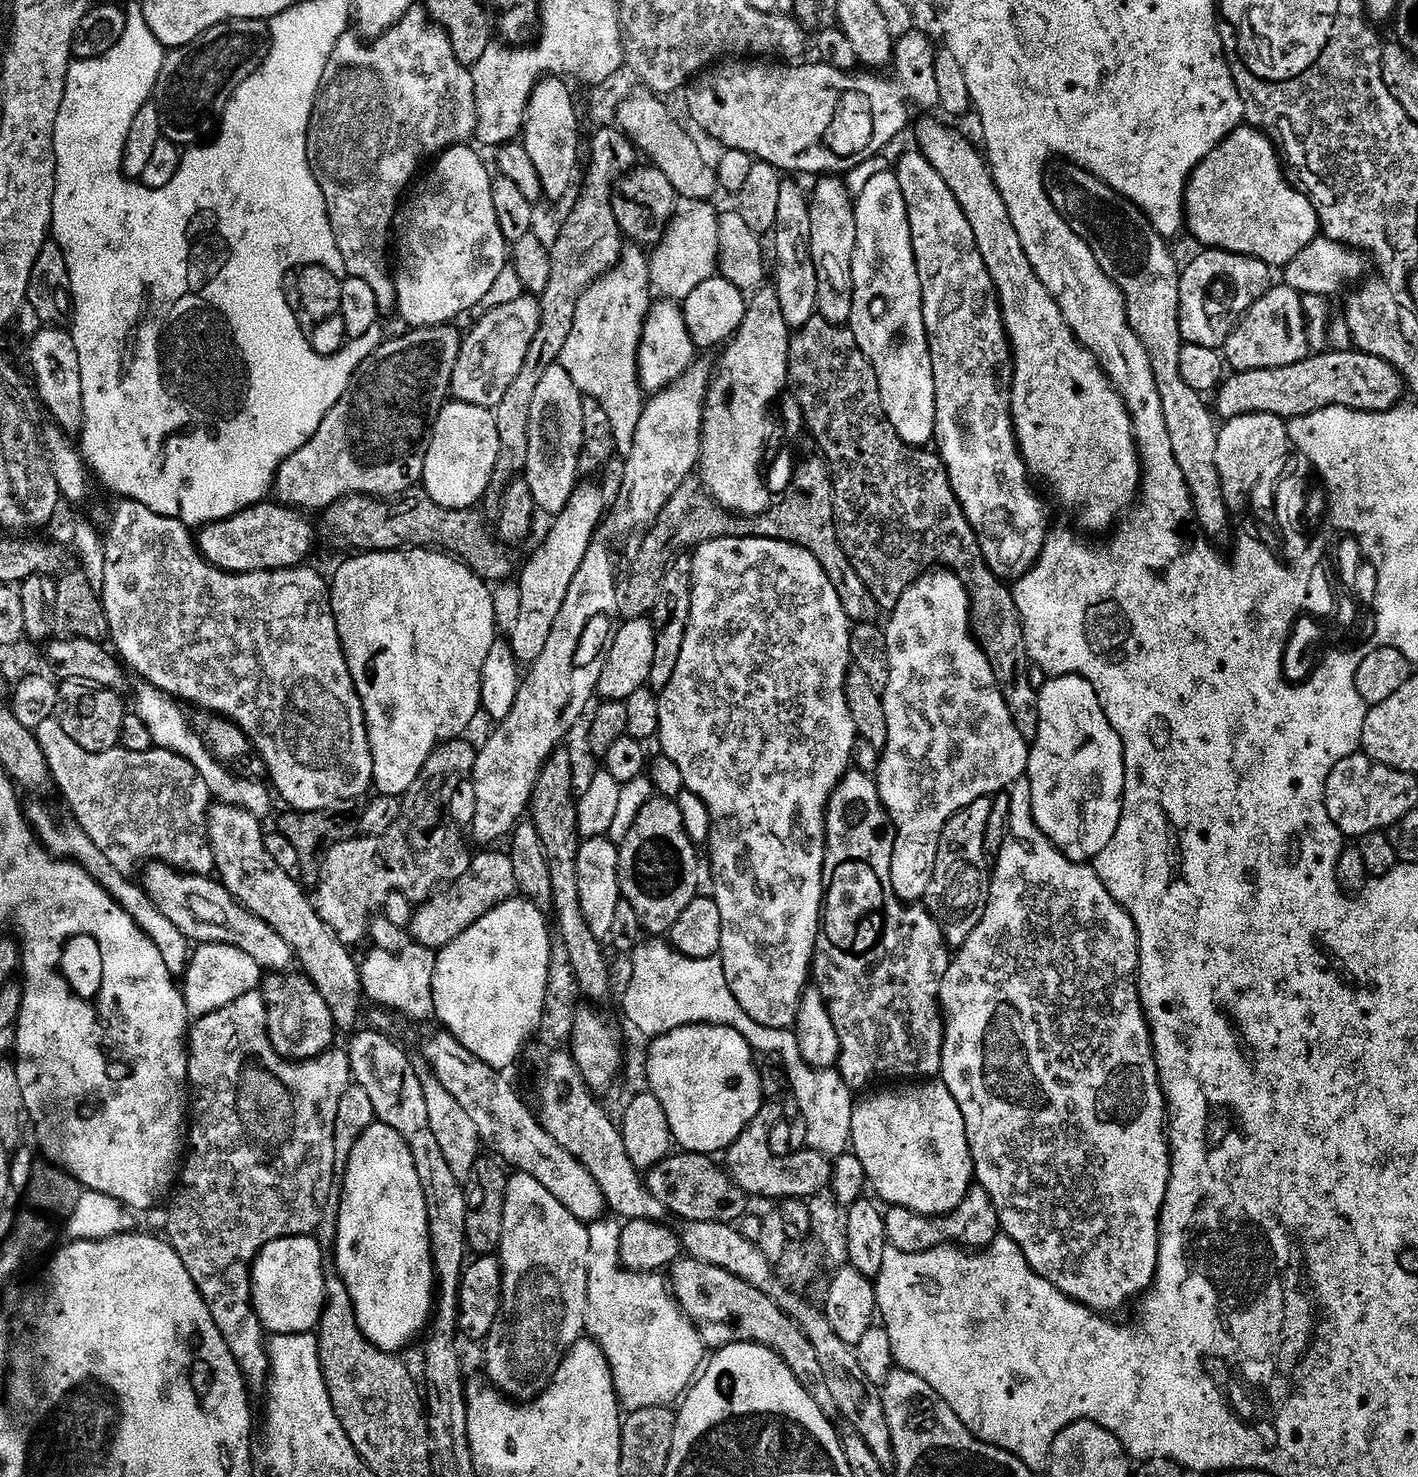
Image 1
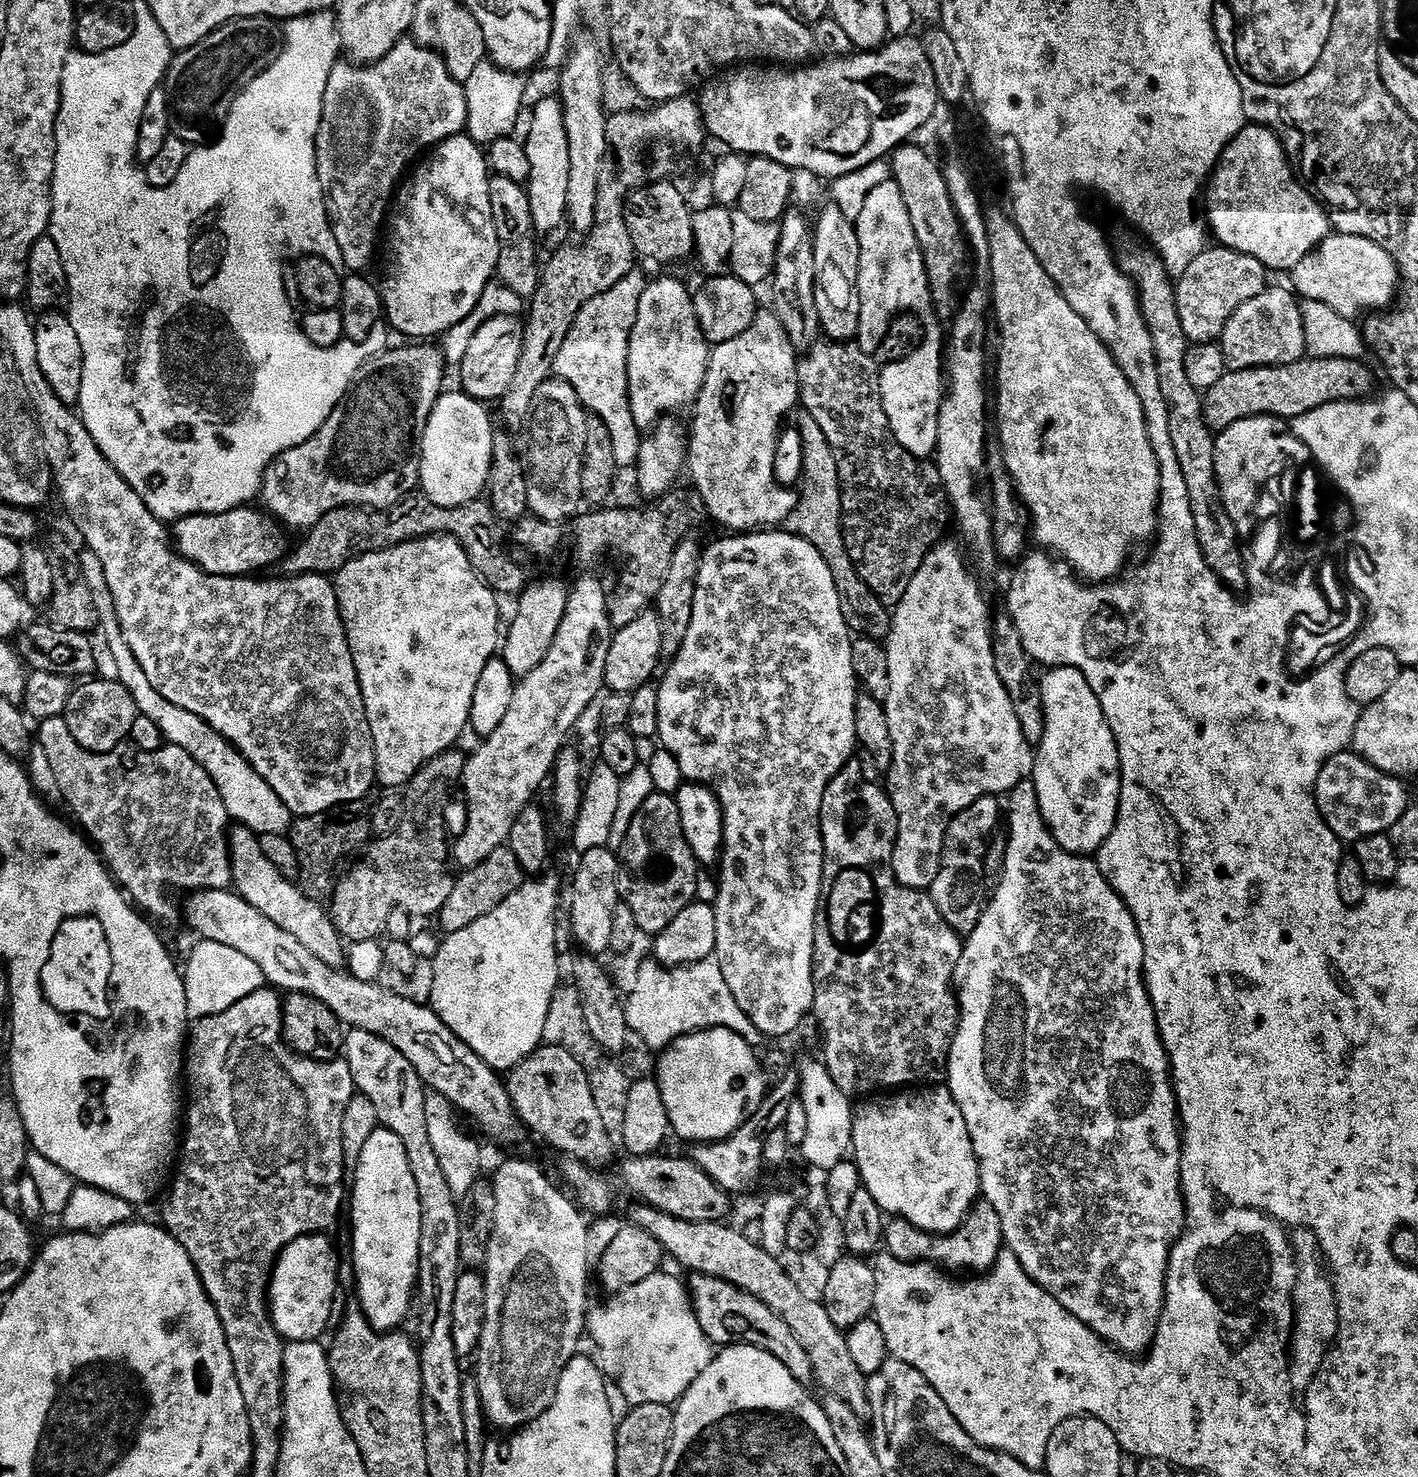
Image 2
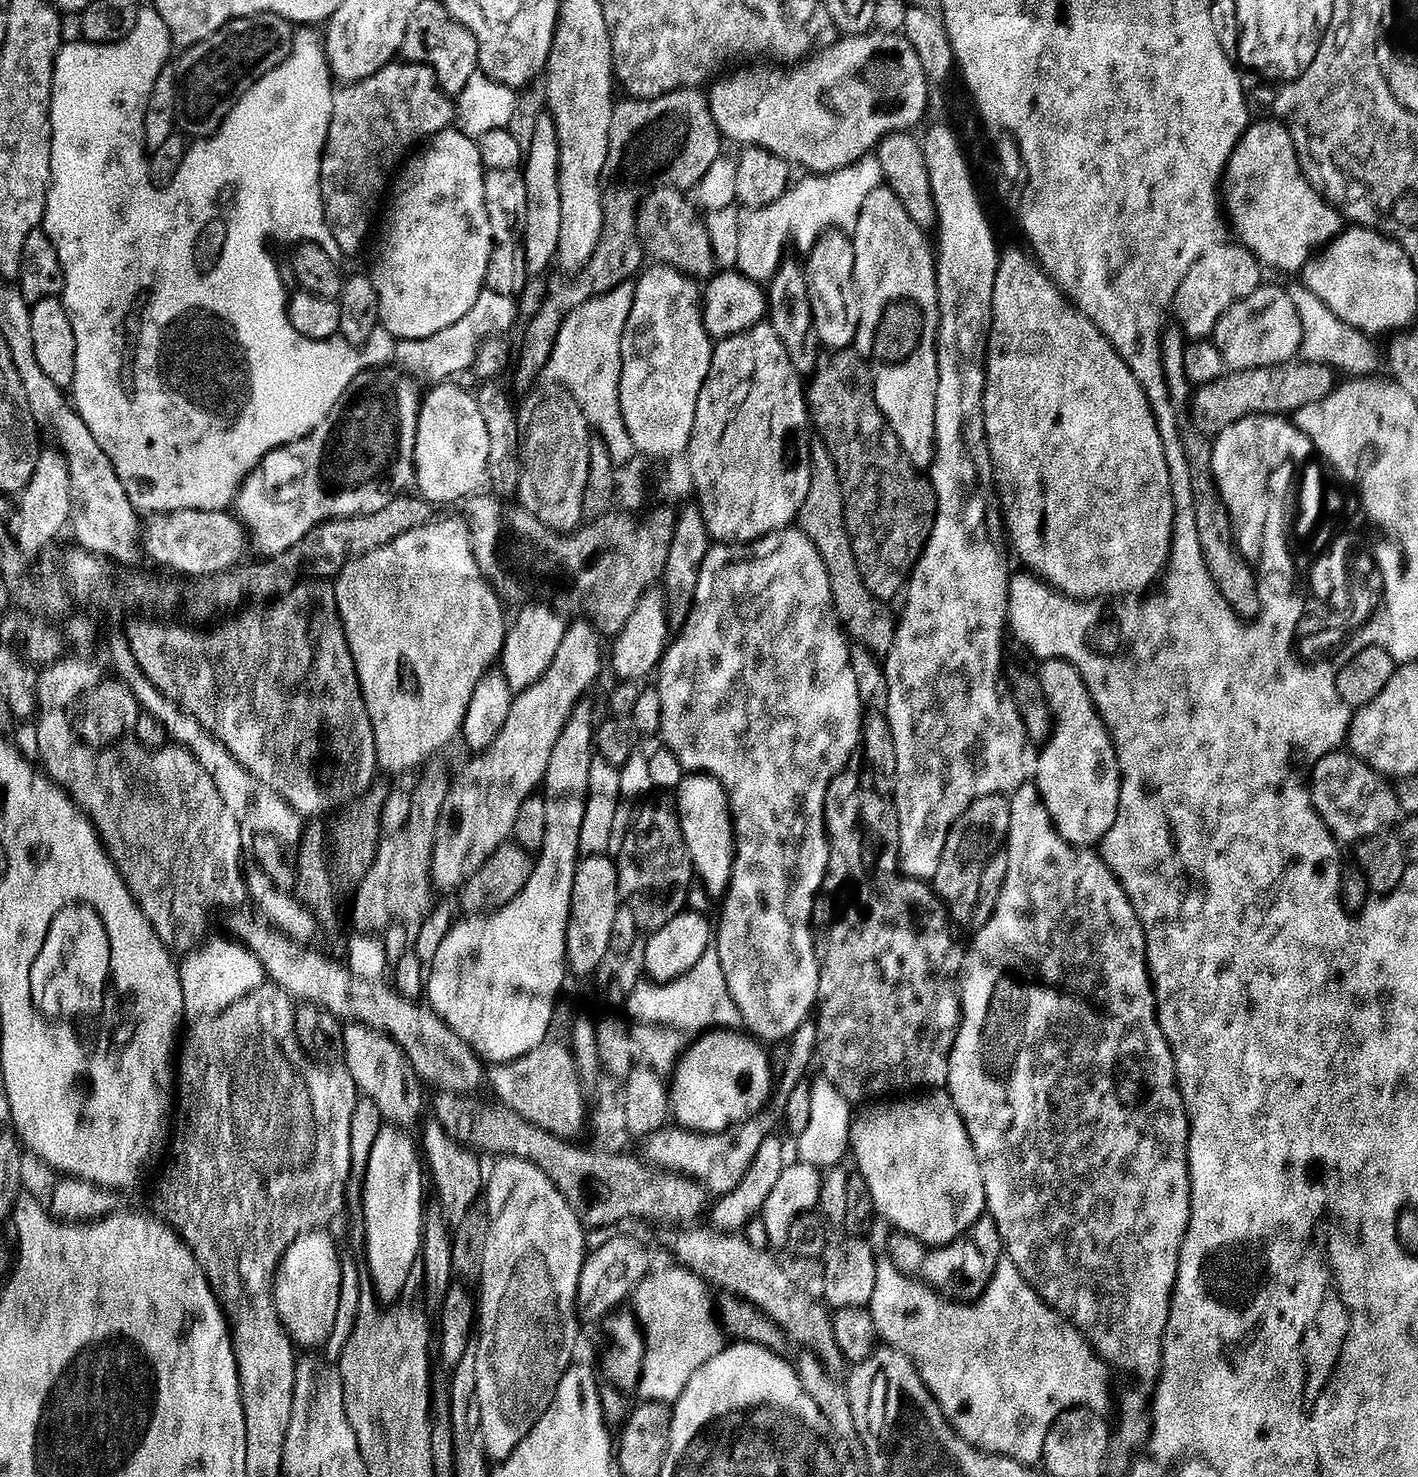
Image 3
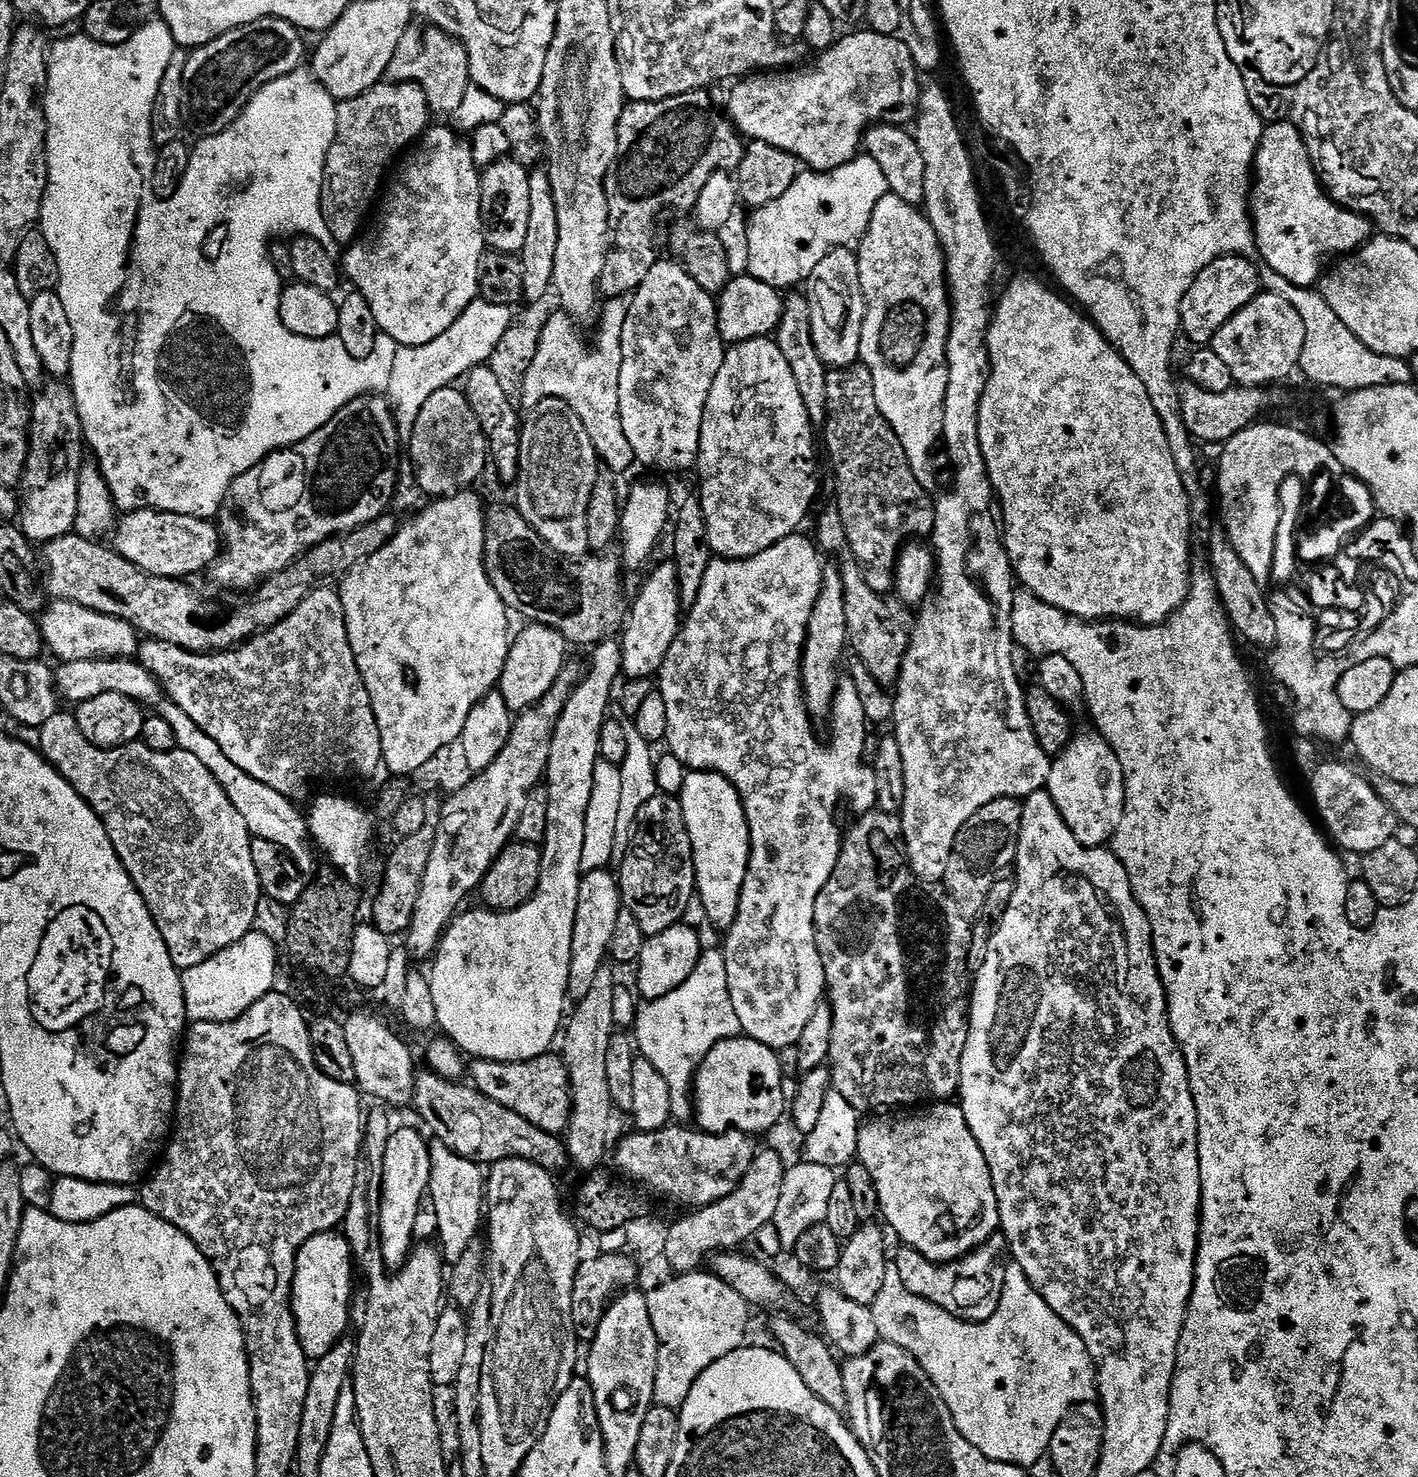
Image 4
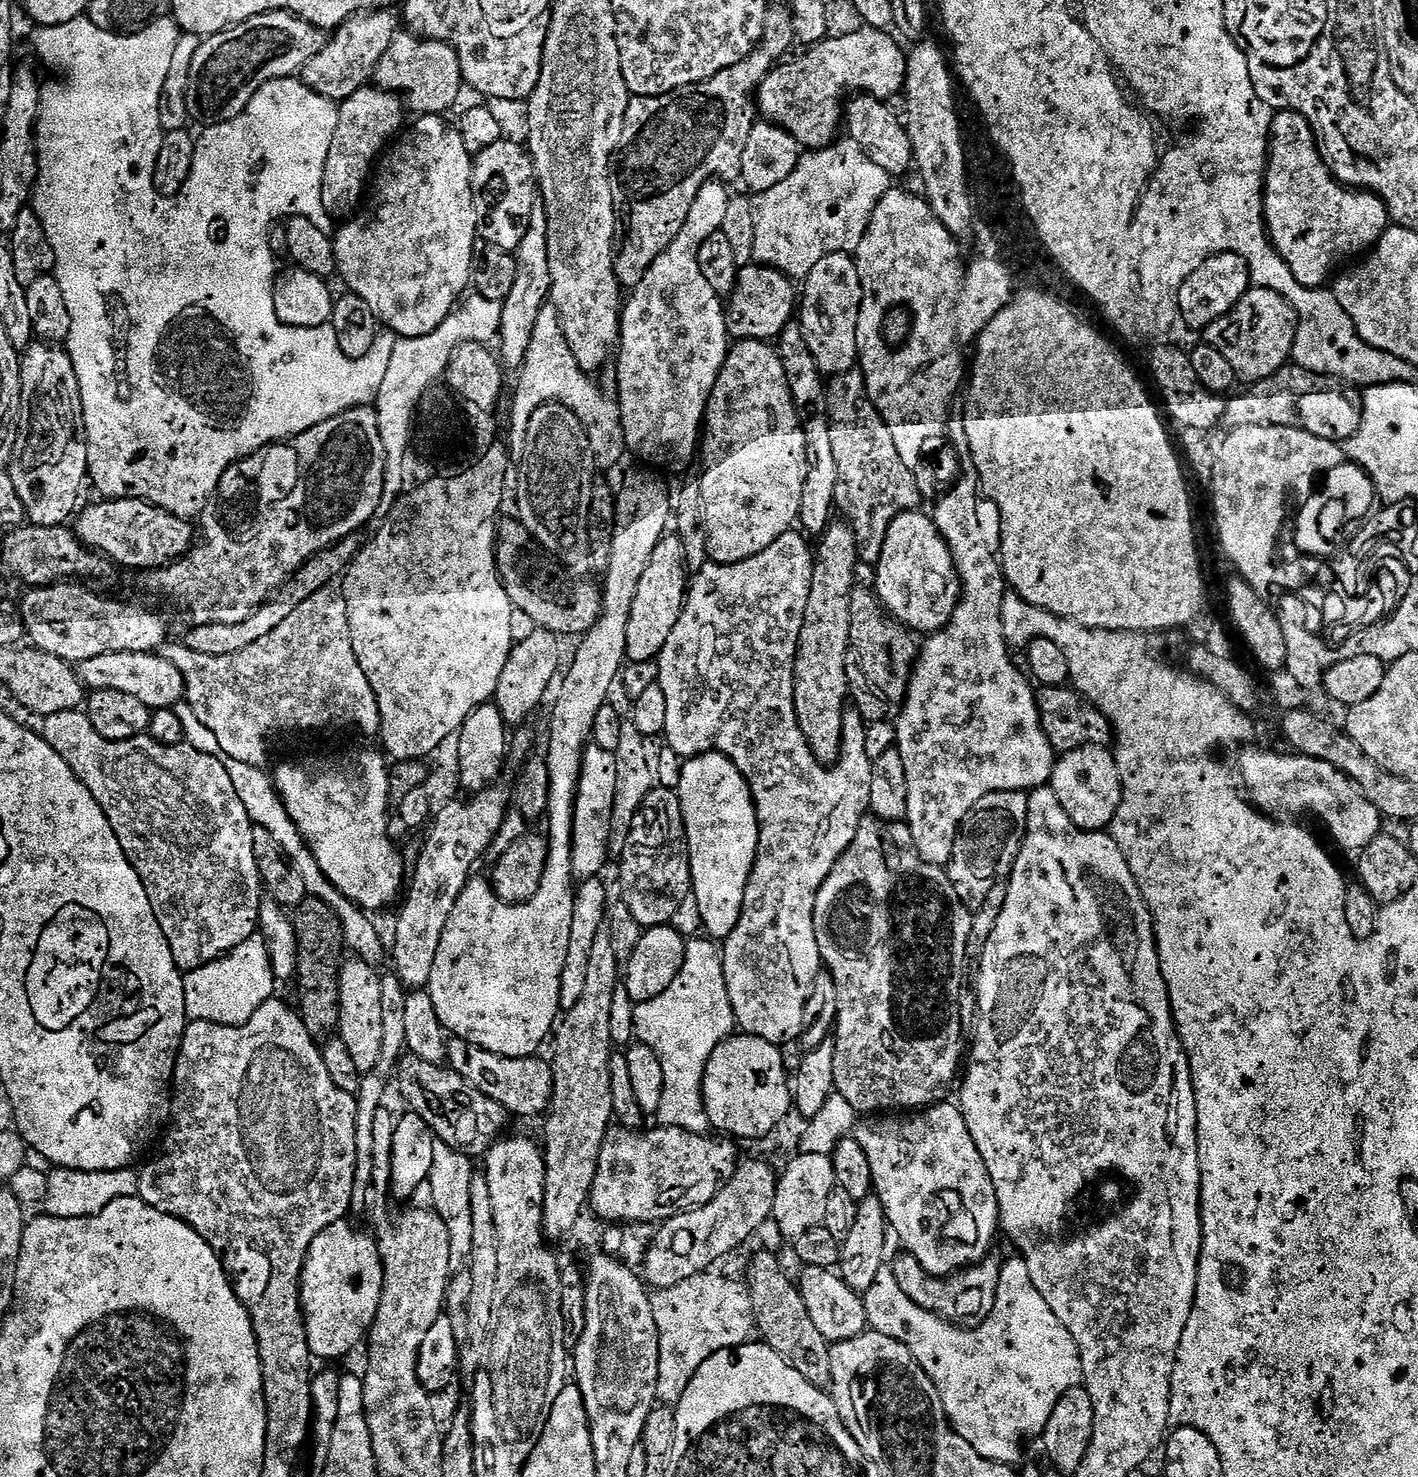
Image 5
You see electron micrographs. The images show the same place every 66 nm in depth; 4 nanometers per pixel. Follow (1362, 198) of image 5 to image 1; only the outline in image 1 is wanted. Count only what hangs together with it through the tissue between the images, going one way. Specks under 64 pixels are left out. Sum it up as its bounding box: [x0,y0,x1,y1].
[1208,126,1321,266]

